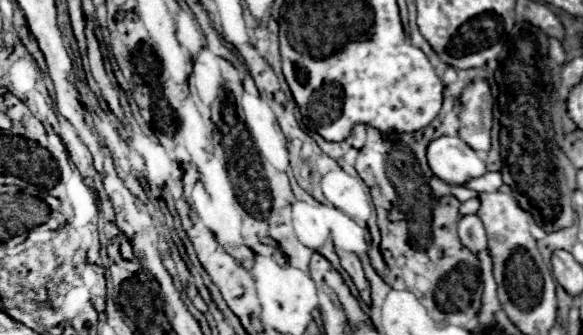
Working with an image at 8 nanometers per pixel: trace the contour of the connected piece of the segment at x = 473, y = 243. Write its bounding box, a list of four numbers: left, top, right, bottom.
[458,216,486,254]

